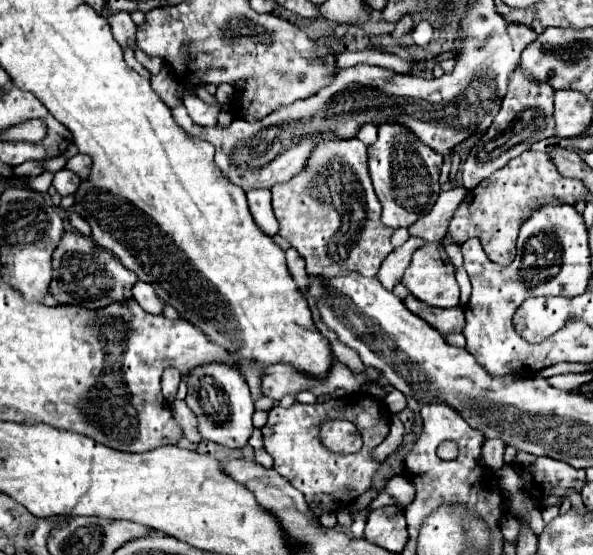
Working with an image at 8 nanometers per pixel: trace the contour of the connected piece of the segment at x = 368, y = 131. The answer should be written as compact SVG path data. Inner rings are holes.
M364 124L364 128L360 128L356 138L362 140L366 146L370 146L376 142L376 136L378 136L378 128L374 124Z

